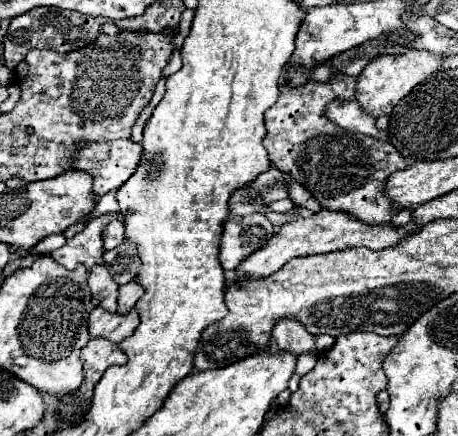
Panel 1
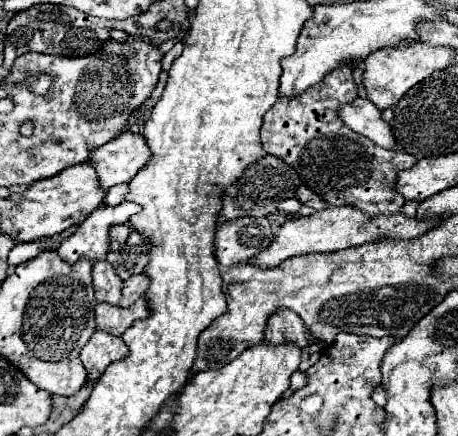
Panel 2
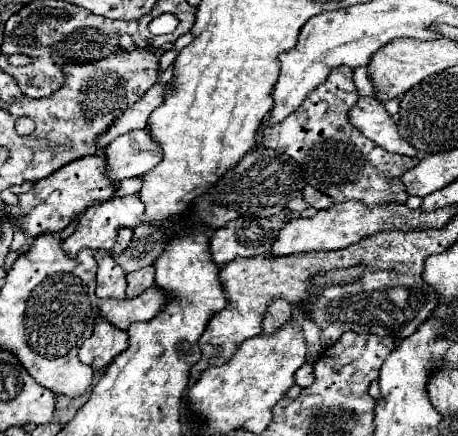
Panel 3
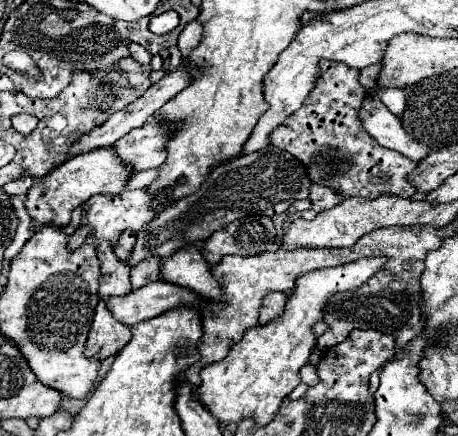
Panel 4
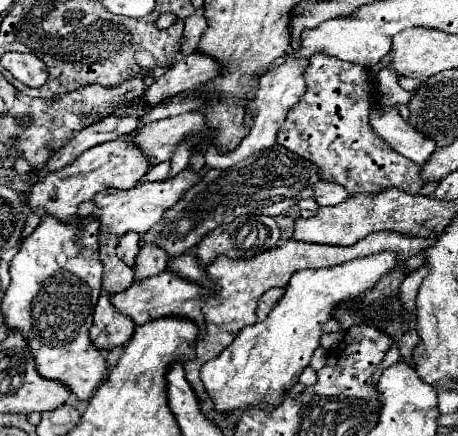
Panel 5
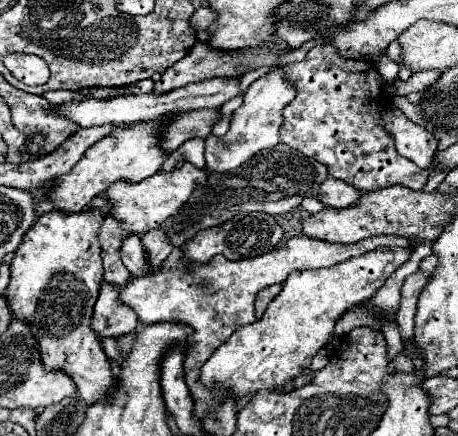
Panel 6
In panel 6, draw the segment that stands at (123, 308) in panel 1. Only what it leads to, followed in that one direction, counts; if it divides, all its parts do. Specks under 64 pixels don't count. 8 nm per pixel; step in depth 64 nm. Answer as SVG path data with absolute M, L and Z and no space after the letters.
M160 228L152 230L152 232L146 232L142 236L142 244L144 244L144 250L146 250L146 256L150 258L148 260L148 266L150 268L160 268L164 264L164 260L168 258L168 254L172 252L172 244L168 244L164 232Z

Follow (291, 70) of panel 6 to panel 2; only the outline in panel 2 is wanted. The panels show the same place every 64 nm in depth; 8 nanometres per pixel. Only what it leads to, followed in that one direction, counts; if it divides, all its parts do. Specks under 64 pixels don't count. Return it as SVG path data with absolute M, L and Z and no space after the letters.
M338 66L318 84L296 98L278 98L266 112L262 124L262 146L280 158L300 176L304 186L316 192L330 206L354 206L366 216L398 214L404 198L394 190L396 174L416 164L414 156L372 144L366 136L344 128L336 110L358 98L358 88L348 66Z

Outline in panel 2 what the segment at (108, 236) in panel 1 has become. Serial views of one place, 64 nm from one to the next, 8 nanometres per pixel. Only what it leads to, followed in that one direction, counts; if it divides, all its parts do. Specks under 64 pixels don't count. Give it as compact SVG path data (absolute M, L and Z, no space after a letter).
M114 224L110 228L110 248L116 250L116 248L122 248L124 246L124 240L128 238L130 234L130 228L126 224Z

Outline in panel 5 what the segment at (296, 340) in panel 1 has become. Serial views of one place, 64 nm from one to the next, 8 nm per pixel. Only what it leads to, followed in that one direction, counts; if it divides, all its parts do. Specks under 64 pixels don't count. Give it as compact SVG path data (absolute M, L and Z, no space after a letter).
M272 288L268 290L262 298L260 298L260 304L258 304L258 320L264 320L268 316L268 312L276 306L276 302L282 298L286 290L284 288Z

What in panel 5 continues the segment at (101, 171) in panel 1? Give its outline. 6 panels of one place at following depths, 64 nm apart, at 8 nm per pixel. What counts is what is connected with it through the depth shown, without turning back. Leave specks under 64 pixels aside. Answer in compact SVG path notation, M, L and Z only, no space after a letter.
M188 112L142 124L130 134L130 140L148 158L150 164L160 164L172 158L174 146L180 140L200 130L204 130L204 116L200 112Z

